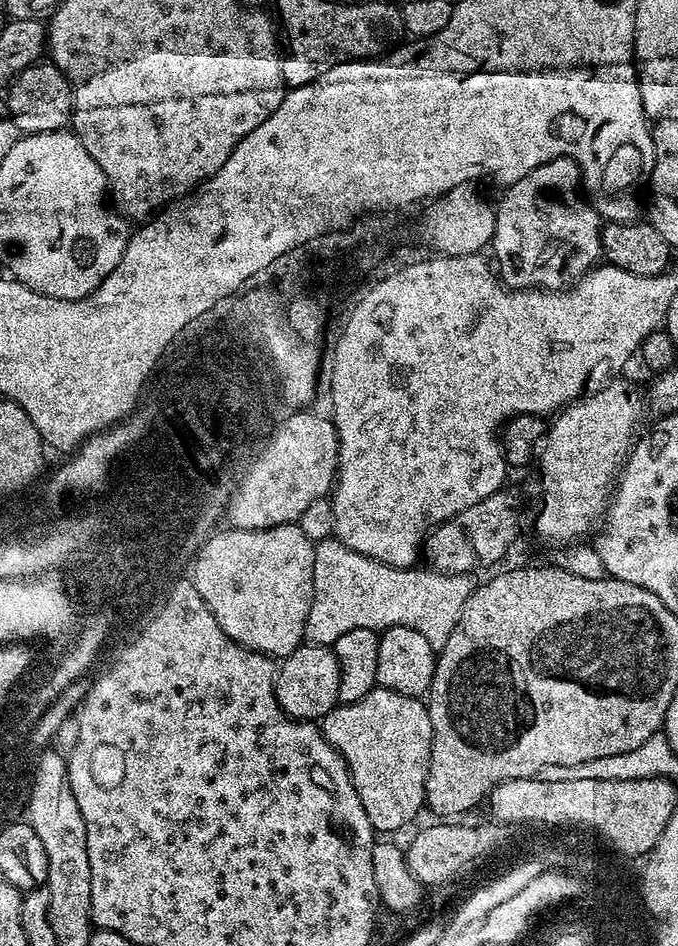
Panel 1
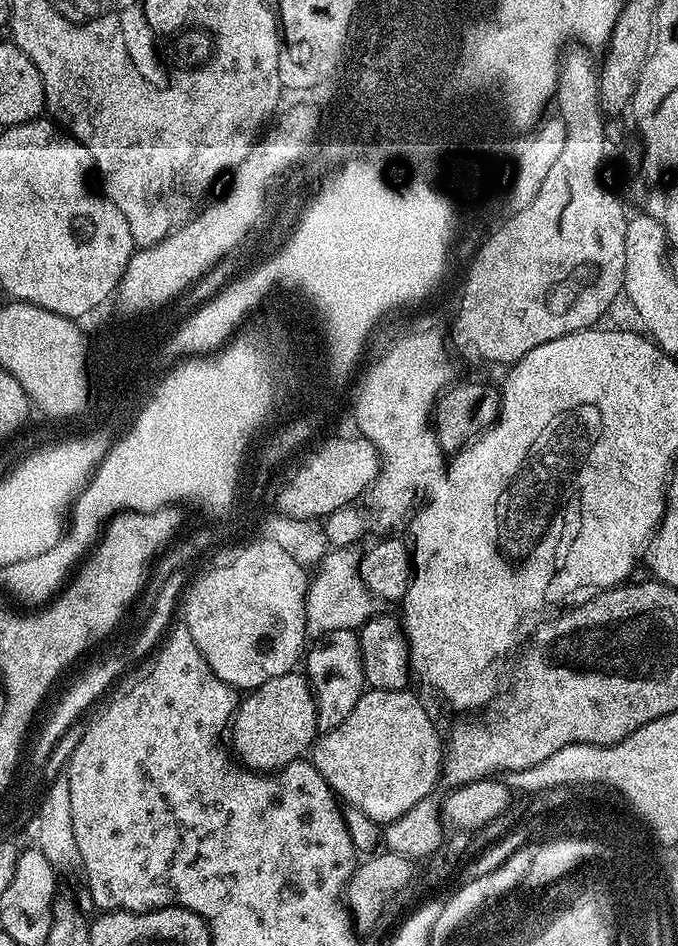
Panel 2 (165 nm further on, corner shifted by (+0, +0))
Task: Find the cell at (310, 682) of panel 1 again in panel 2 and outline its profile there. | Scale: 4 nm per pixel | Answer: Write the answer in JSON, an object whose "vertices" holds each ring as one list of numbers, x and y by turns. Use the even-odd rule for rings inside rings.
{"vertices":[[303,671,278,674,278,678,262,682,262,686,251,689,245,696,248,697,239,701,230,725,231,747,234,752,236,747,235,755,245,768,265,774,275,772,301,759,311,749,318,735,316,695]]}

